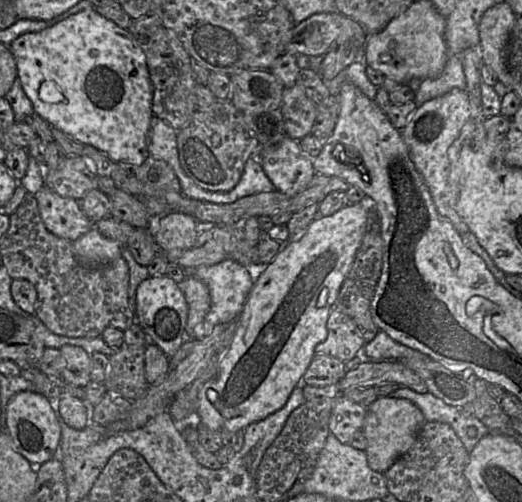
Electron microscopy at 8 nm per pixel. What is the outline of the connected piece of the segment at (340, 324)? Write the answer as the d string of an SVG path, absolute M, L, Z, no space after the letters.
M335 308L329 314L327 331L326 340L315 347L317 355L328 355L346 362L361 352L365 344L354 321Z

